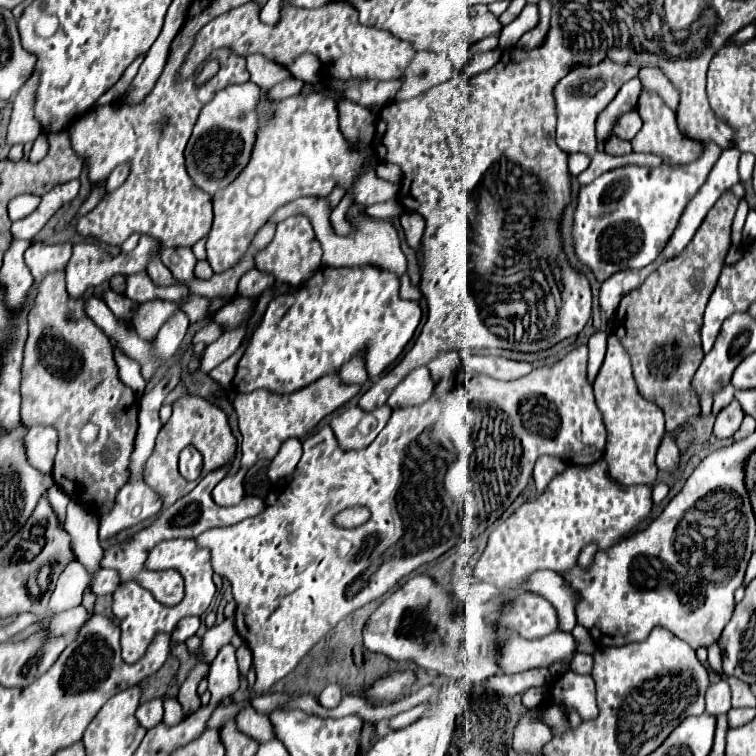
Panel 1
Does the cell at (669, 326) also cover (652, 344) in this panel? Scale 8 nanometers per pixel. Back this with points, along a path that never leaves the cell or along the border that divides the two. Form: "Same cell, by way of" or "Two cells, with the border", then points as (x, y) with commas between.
Same cell, by way of (658, 337)

